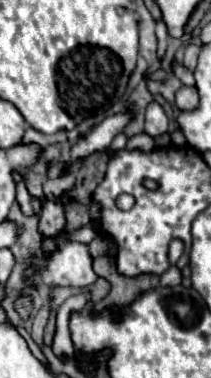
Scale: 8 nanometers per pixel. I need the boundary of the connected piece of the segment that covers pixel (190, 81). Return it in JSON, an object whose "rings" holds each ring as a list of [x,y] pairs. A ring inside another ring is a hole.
{"rings":[[[172,61],[172,73],[182,81],[182,85],[194,85],[194,75],[192,75],[192,71],[188,71],[182,63]]]}

